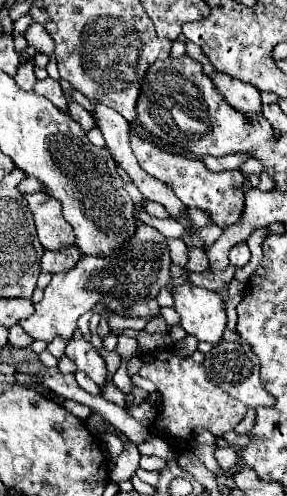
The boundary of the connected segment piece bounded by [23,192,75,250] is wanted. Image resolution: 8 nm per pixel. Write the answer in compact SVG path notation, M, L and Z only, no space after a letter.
M43 192L23 194L23 198L27 200L27 206L33 214L33 220L37 226L37 236L39 236L39 242L43 244L43 248L59 250L59 248L71 246L75 242L73 228L65 222L65 218L61 214L61 204L55 198L47 196Z

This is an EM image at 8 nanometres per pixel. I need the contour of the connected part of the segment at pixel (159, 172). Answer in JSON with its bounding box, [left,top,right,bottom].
[131,130,245,228]

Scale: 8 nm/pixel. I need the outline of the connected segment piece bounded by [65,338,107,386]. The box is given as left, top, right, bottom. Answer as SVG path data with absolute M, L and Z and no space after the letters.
M71 338L71 340L67 342L65 356L75 362L77 370L87 372L99 386L105 384L105 378L107 378L105 360L103 360L101 354L91 346L91 342L87 342L85 338L79 338L79 340Z

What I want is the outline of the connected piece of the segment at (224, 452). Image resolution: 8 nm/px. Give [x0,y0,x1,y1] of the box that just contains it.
[215,448,241,472]

